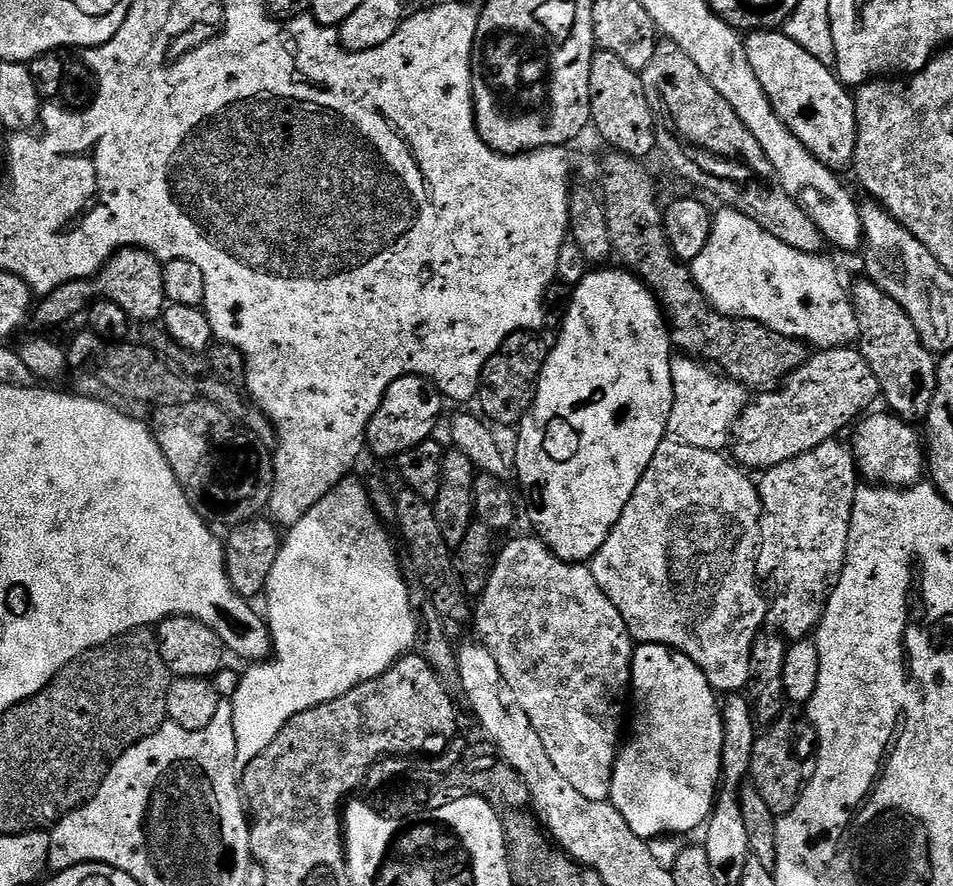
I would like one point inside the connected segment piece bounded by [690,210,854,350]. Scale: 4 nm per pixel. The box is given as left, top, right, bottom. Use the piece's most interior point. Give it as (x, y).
(744, 271)

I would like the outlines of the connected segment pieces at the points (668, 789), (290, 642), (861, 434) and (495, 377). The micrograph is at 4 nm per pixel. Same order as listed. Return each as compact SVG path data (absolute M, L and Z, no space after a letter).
M640 644L632 653L630 686L632 682L636 717L632 720L632 740L625 739L619 745L616 761L612 764L610 803L625 819L626 826L647 842L654 841L655 836L668 836L671 832L692 832L700 823L703 825L713 813L718 795L716 783L718 786L722 780L724 727L721 709L708 681L699 674L692 677L687 670L672 649L661 644Z
M345 478L322 497L314 506L310 508L299 519L296 524L291 525L278 551L276 551L275 562L272 565L270 574L267 576L262 601L266 604L266 618L268 620L268 635L272 640L272 655L266 659L257 661L248 666L248 670L240 677L234 695L230 698L232 710L233 736L234 736L234 758L240 764L245 764L257 757L273 741L278 734L278 730L298 713L304 713L314 706L322 705L326 701L333 701L334 698L341 697L350 689L356 688L364 681L372 680L391 668L401 656L409 651L412 643L418 640L418 623L412 616L410 608L410 598L408 597L408 587L405 584L404 575L401 572L401 561L396 561L396 552L392 549L392 544L388 541L385 525L378 519L378 513L372 507L372 498L368 495L367 487L363 483Z
M868 416L855 425L856 437L850 443L850 451L856 457L859 475L876 486L891 486L903 489L919 485L926 472L926 452L922 447L922 436L915 432L913 425L898 416Z
M535 335L509 336L500 345L500 349L484 363L484 369L480 375L478 401L480 400L481 408L479 411L489 421L505 420L506 423L515 425L518 417L525 411L526 401L533 391L534 381L538 376L538 365L542 360L542 348L540 352L540 344L532 336Z

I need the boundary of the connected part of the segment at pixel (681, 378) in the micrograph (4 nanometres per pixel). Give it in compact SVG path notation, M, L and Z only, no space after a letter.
M679 357L672 364L672 413L668 415L671 437L695 448L719 451L727 445L732 420L745 408L750 392L747 387L716 373L711 367L692 358Z

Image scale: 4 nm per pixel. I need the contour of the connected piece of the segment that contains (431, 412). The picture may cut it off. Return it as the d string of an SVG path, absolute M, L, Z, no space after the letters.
M403 376L386 390L376 412L368 419L366 444L376 456L400 456L433 435L436 419L440 416L442 397L435 384L422 376Z

